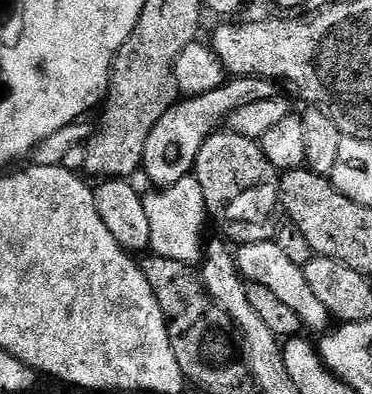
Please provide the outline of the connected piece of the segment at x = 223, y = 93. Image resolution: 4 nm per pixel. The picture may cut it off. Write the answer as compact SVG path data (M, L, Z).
M234 76L220 88L212 88L212 92L204 92L195 98L183 97L175 101L174 105L168 108L168 112L164 112L160 120L156 120L156 128L152 128L148 136L148 144L144 144L142 170L150 177L151 187L171 186L191 177L196 156L200 156L200 148L204 148L204 140L208 140L232 113L236 113L245 105L277 99L280 94L278 90L280 90L279 83L271 78Z

